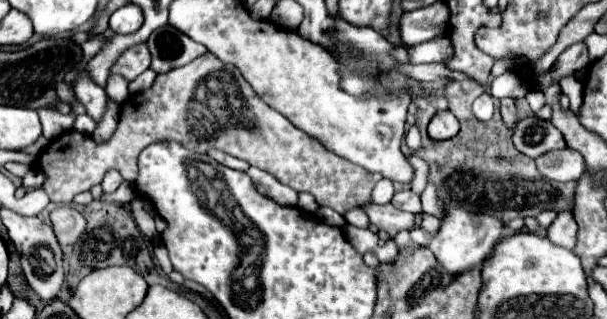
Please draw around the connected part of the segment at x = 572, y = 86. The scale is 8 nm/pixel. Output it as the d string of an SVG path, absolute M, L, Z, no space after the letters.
M573 75L564 77L559 85L562 93L567 95L570 100L570 109L578 115L583 104L583 85Z

